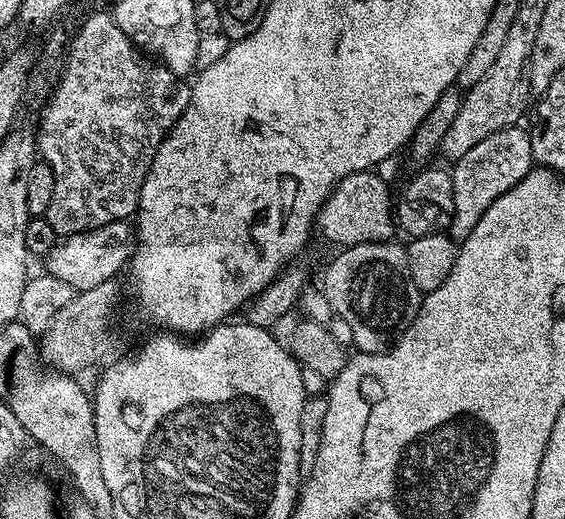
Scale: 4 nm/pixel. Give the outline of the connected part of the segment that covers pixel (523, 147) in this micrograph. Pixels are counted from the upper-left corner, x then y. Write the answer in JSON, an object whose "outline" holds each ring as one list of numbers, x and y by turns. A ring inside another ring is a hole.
{"outline":[[520,125,505,127,489,134,472,149,468,149,463,157,455,160,450,171,453,177,453,221,448,228,450,237,458,243,465,240,488,206,492,205,492,201,514,188,533,170,534,164,530,134]]}

